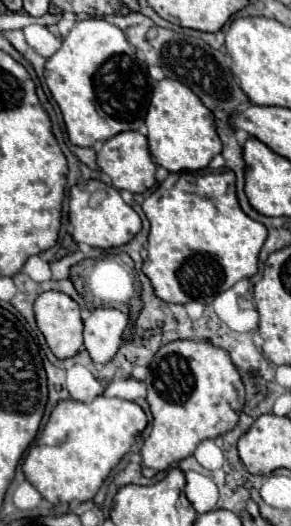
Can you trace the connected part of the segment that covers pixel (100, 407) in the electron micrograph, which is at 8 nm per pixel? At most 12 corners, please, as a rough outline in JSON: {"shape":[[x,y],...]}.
{"shape":[[64,399],[24,475],[54,505],[90,501],[146,429],[134,401]]}

